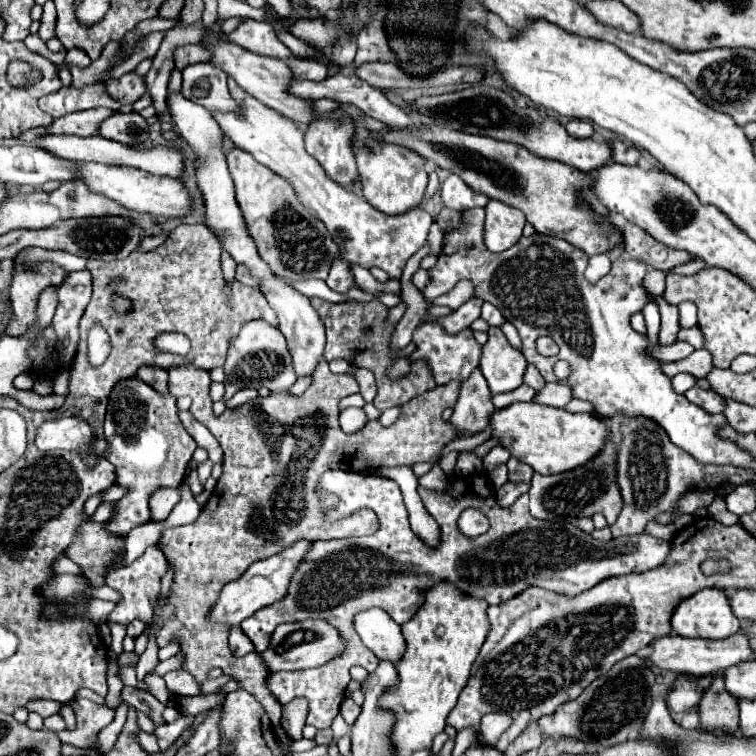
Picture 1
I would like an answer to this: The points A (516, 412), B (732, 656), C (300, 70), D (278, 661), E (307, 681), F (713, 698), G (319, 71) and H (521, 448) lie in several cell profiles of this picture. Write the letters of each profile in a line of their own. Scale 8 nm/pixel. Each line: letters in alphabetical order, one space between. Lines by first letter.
A H
B
C G
D
E
F

